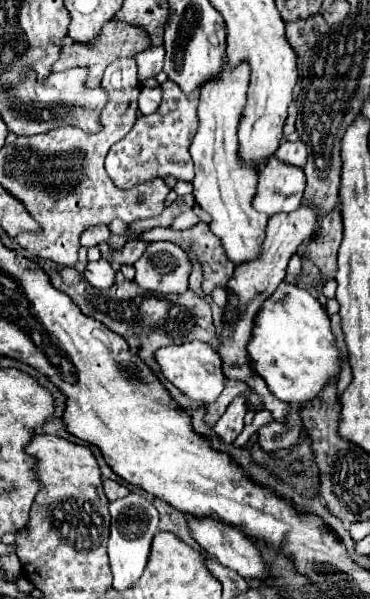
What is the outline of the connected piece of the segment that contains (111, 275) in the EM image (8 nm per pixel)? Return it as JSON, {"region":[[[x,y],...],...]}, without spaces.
{"region":[[[105,259],[89,261],[85,269],[85,279],[97,289],[109,289],[115,283],[115,269]]]}

